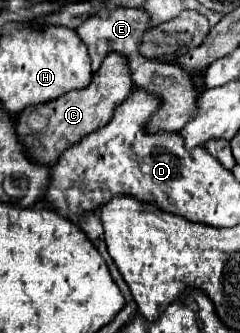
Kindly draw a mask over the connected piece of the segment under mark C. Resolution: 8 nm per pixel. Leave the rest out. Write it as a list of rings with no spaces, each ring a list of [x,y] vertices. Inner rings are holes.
[[[110,51],[104,57],[100,69],[96,73],[92,73],[92,81],[88,87],[68,91],[48,103],[26,107],[18,115],[18,119],[16,119],[18,121],[18,135],[22,139],[22,145],[26,147],[26,153],[38,163],[54,165],[58,161],[58,157],[70,145],[78,143],[80,137],[106,125],[108,119],[112,117],[114,107],[118,103],[122,103],[130,95],[132,89],[134,89],[134,83],[132,83],[128,57],[118,51]]]

